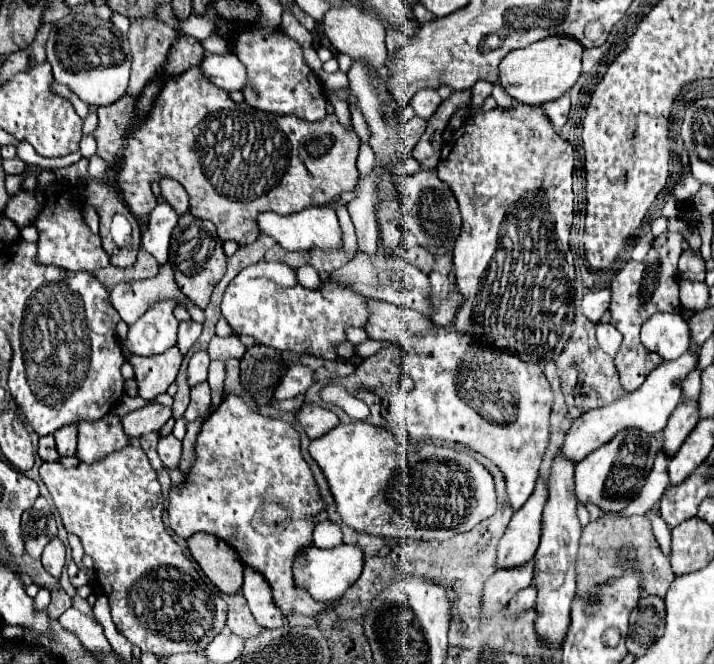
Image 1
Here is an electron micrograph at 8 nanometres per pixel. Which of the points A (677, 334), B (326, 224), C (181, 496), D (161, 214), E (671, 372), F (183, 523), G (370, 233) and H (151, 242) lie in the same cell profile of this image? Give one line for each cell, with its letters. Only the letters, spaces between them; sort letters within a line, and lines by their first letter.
A
B
C F
D H
E
G

